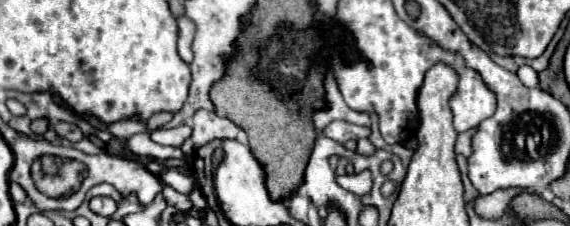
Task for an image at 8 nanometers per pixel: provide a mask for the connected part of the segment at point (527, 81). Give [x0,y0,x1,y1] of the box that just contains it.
[517,66,539,88]

